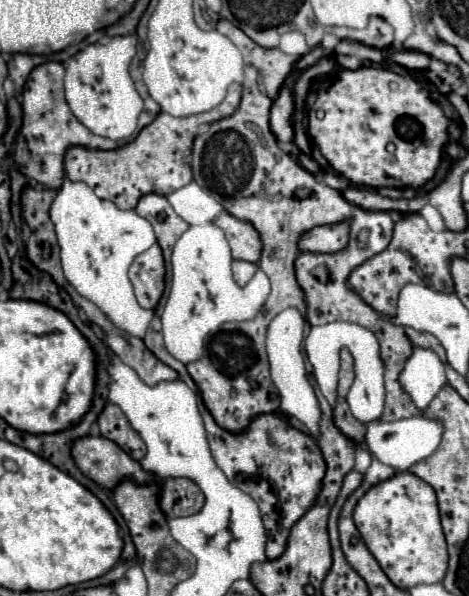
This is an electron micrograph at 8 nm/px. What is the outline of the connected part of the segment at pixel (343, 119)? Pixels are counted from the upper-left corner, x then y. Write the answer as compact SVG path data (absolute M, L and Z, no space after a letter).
M388 68L340 70L330 88L322 88L314 106L308 112L308 134L316 140L322 156L330 166L354 184L382 188L402 186L420 188L434 178L442 160L442 150L448 144L450 118L430 100L428 90L410 76L400 76Z

